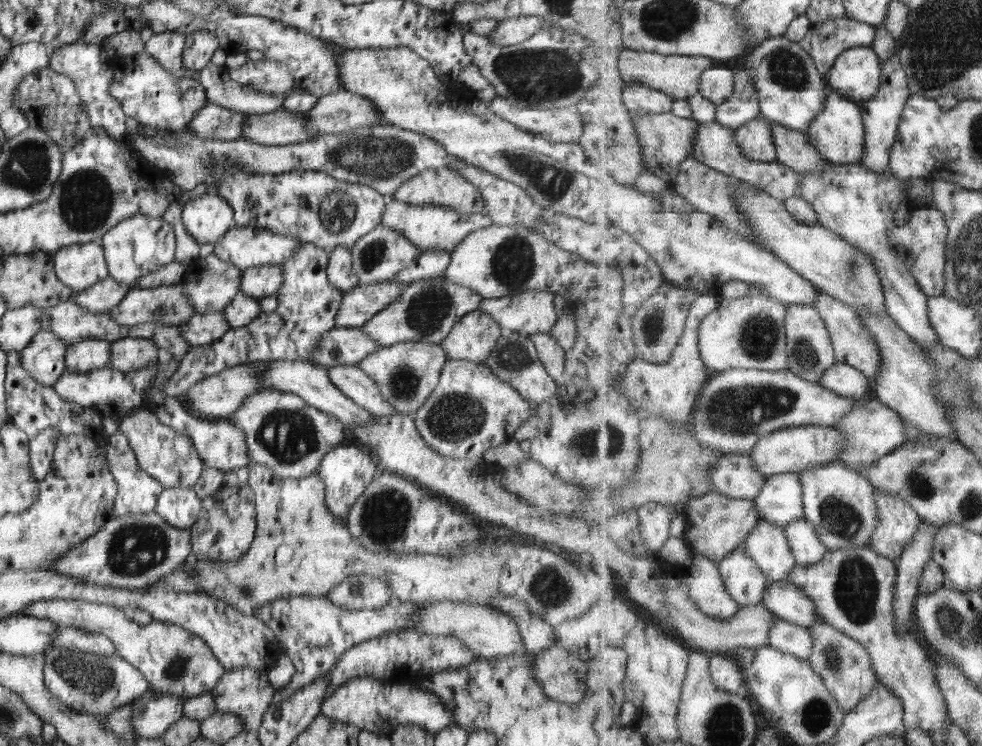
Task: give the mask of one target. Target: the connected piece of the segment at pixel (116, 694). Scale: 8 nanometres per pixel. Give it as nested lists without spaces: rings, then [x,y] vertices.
[[[52,647],[43,653],[43,679],[48,690],[68,709],[77,713],[112,714],[118,707],[132,704],[150,688],[144,675],[116,653],[100,656],[62,647]]]

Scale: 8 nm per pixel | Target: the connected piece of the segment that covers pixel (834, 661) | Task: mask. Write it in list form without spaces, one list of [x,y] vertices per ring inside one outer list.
[[[828,622],[812,626],[816,637],[816,652],[810,658],[814,668],[824,677],[830,690],[849,712],[870,698],[882,685],[872,651],[862,641]]]

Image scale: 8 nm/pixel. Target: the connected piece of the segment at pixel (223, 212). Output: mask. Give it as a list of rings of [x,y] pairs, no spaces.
[[[208,191],[182,205],[185,230],[200,247],[204,244],[215,244],[231,227],[236,226],[232,207],[218,194]]]

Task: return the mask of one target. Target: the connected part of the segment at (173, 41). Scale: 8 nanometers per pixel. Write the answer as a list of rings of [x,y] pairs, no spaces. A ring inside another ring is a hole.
[[[166,31],[163,33],[146,34],[146,48],[154,60],[159,62],[172,76],[178,78],[199,78],[199,71],[190,70],[182,62],[182,50],[184,49],[185,36],[178,31]]]

